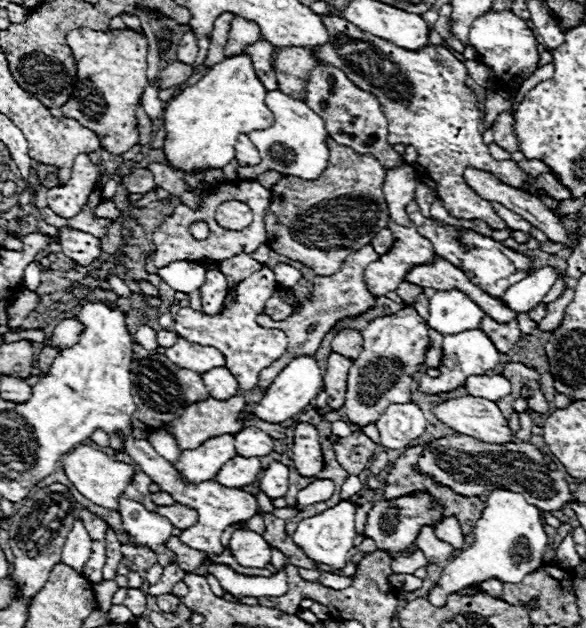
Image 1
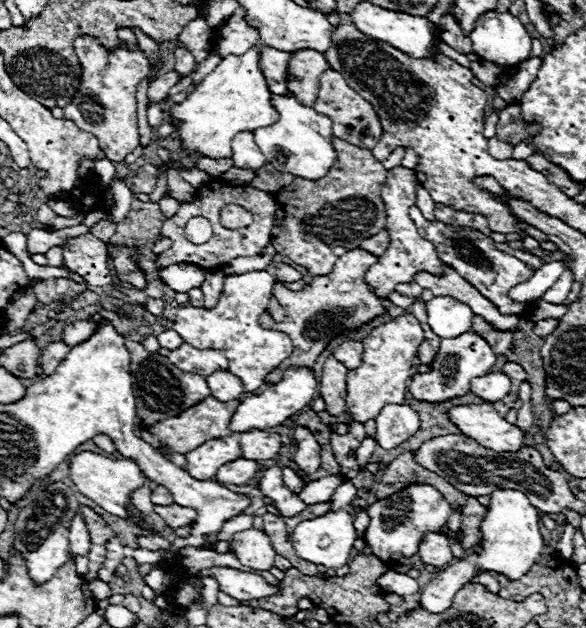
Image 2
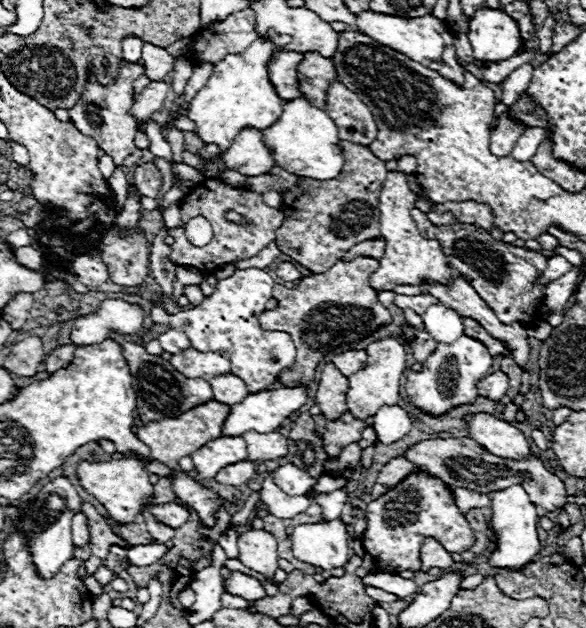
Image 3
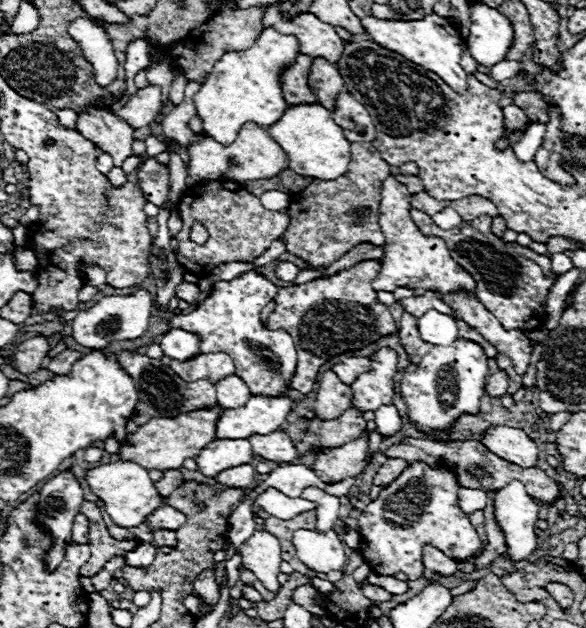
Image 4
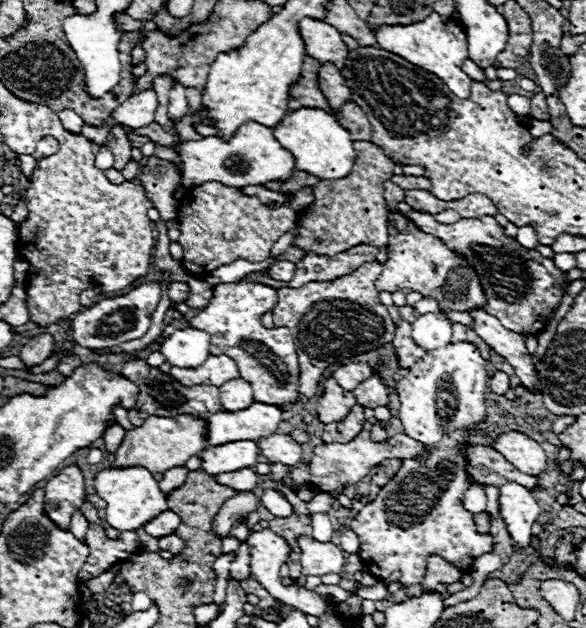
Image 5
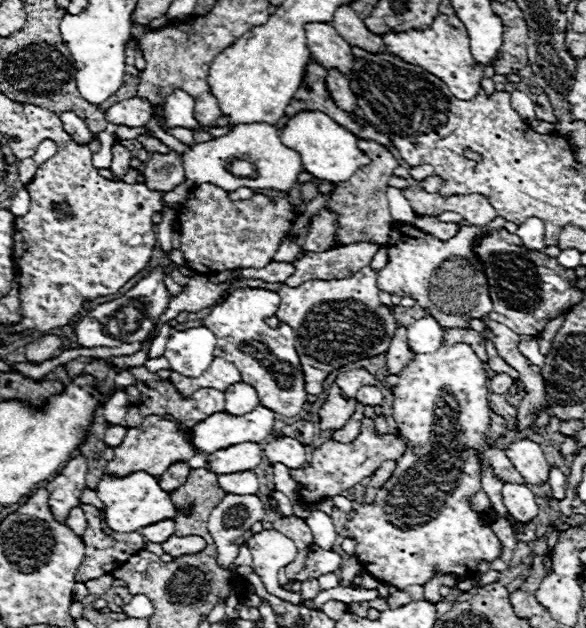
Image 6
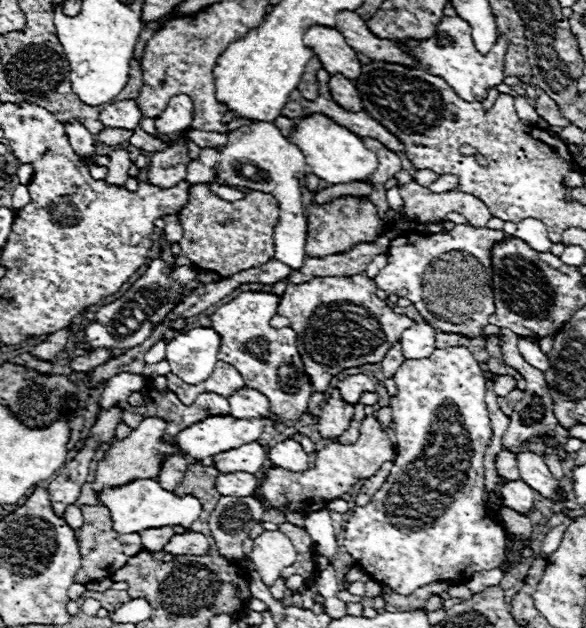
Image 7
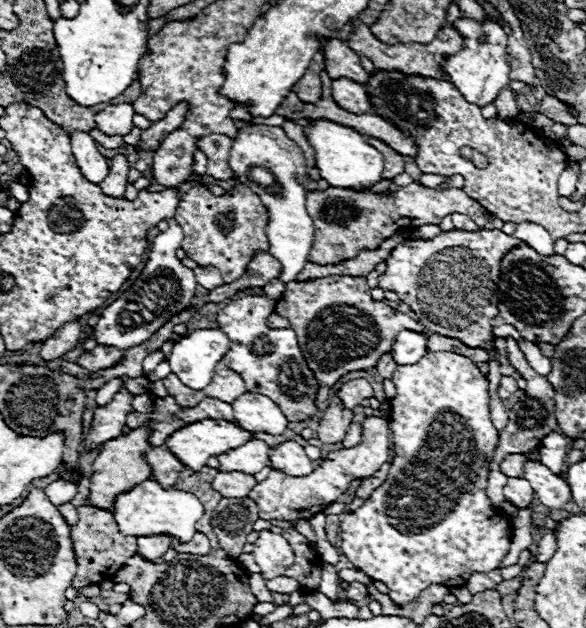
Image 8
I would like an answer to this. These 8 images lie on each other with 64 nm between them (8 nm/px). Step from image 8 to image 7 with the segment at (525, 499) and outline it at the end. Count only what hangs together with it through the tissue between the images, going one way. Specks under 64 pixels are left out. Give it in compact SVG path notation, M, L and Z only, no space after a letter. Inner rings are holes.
M522 480L520 482L506 482L500 492L502 492L504 506L512 508L514 512L518 512L522 516L528 516L532 512L534 490L526 482L522 482Z

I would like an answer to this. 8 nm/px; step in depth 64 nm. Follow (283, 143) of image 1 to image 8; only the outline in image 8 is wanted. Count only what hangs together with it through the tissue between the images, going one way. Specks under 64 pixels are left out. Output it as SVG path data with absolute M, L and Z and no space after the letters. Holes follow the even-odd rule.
M318 118L318 120L310 120L310 124L304 126L304 136L316 154L316 168L318 168L320 176L326 182L330 182L330 186L334 186L334 188L372 186L382 180L380 178L380 174L384 170L382 154L376 148L368 146L364 136L358 134L356 130Z

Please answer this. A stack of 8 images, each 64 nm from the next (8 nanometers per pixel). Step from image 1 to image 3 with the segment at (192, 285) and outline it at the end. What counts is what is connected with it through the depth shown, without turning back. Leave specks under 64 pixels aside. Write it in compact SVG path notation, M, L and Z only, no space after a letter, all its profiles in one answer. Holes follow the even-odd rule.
M176 266L176 280L174 280L172 298L176 300L186 286L200 284L202 280L204 280L204 274L198 268L192 268L192 266Z

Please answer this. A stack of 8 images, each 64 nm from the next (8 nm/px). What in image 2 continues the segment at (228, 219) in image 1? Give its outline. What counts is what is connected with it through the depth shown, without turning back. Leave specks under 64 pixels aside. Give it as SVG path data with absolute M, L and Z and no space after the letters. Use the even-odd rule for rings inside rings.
M226 204L222 210L220 210L220 222L222 226L228 226L228 228L244 228L250 224L250 212L242 206L236 206L236 204Z

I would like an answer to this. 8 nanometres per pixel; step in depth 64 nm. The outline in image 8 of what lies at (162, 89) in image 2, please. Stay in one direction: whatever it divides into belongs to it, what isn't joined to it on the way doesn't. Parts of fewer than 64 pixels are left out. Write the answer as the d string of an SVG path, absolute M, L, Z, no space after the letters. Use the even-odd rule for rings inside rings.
M112 104L112 106L106 106L102 112L96 114L96 128L114 136L114 134L128 134L134 124L132 124L132 118L134 118L134 108L132 104Z

